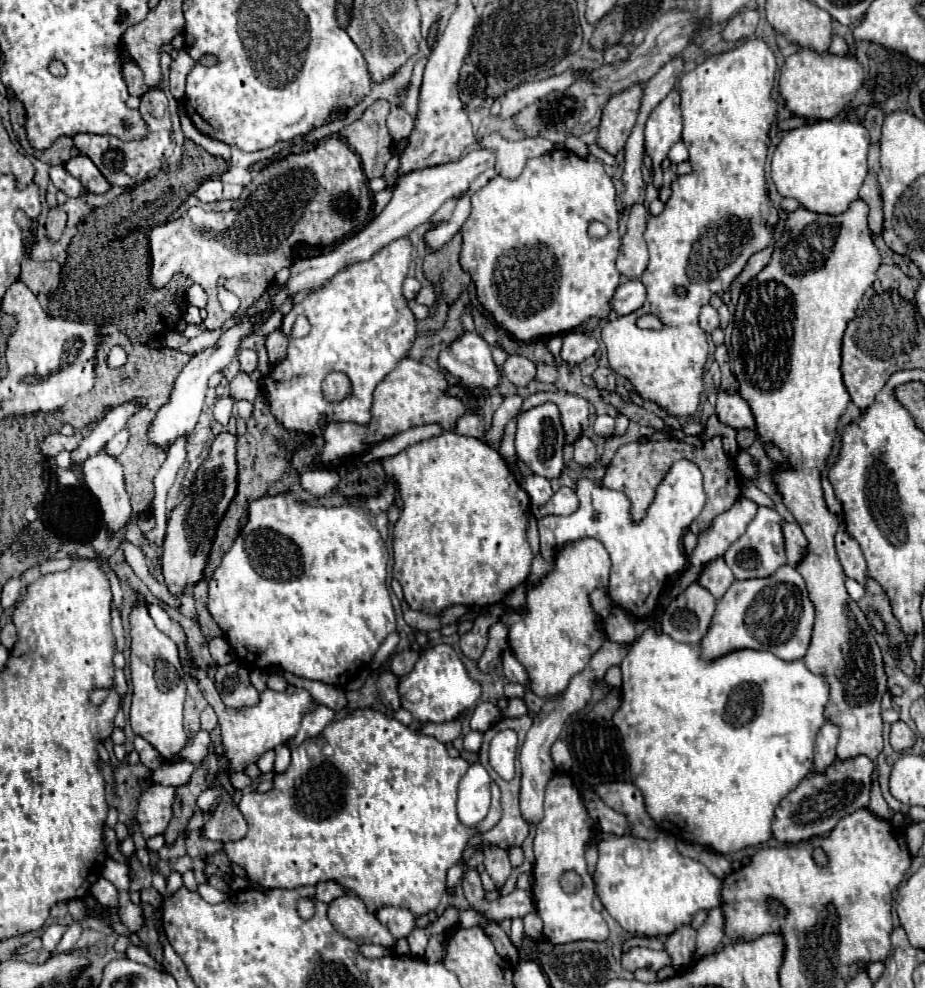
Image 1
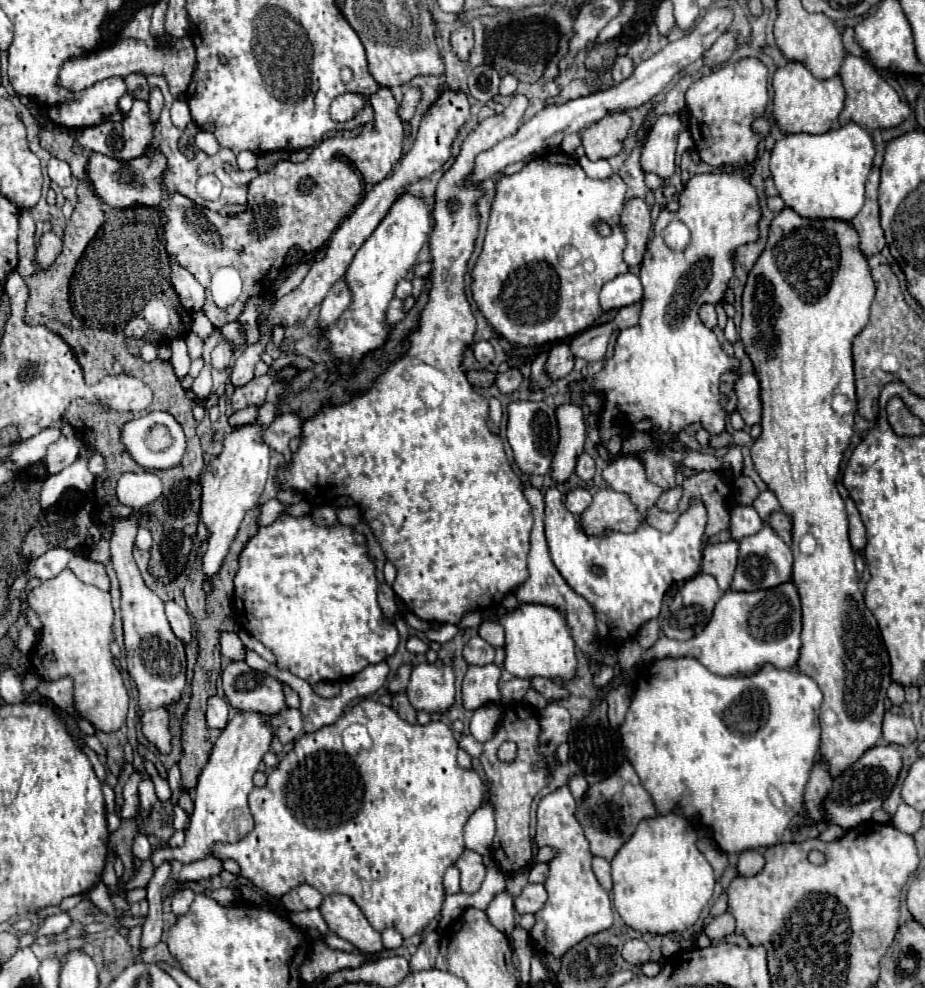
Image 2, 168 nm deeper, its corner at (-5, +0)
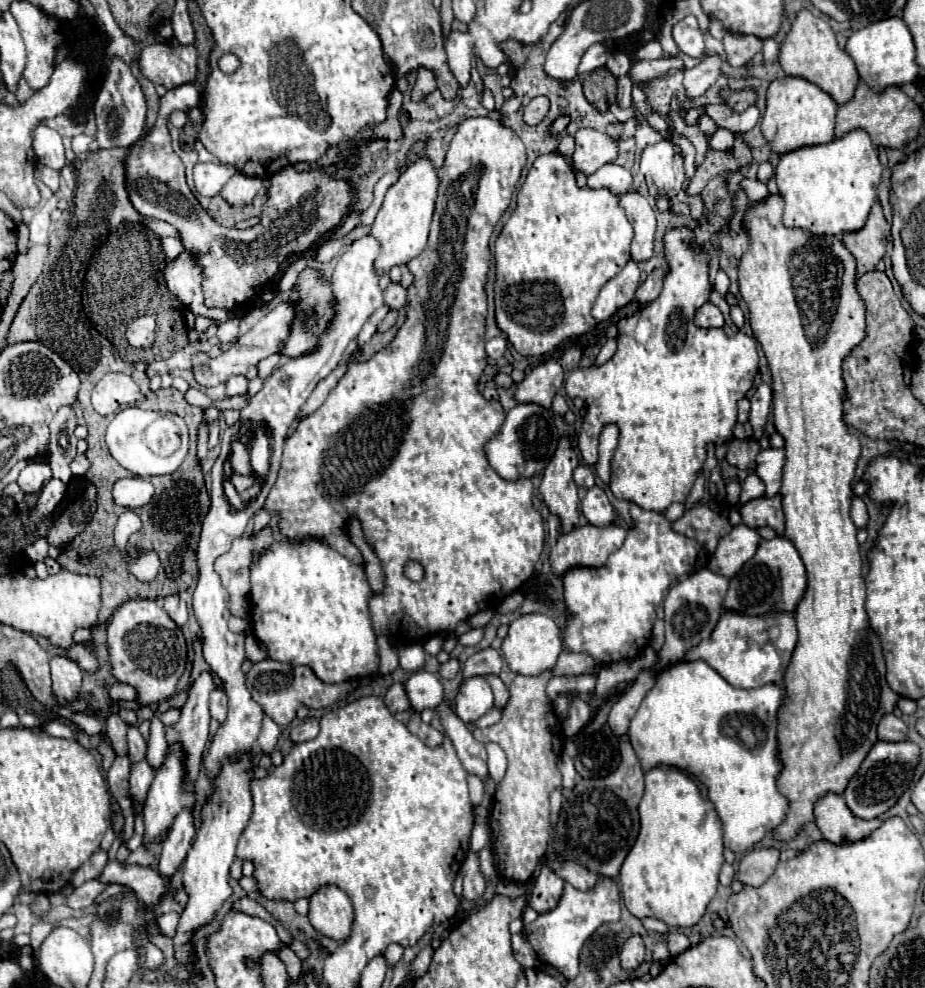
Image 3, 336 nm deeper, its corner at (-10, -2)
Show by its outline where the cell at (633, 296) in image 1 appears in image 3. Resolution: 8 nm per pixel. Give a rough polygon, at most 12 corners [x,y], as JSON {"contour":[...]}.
{"contour":[[635,260],[601,288],[593,318],[605,322],[629,304],[641,280]]}

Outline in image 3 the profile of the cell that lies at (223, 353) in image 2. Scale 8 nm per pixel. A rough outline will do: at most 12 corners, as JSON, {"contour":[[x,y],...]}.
{"contour":[[239,318],[219,326],[217,336],[223,344],[237,340]]}

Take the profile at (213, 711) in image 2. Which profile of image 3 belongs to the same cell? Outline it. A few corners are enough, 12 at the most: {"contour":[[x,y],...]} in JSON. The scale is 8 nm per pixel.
{"contour":[[211,692],[211,716],[219,722],[227,718],[227,694]]}

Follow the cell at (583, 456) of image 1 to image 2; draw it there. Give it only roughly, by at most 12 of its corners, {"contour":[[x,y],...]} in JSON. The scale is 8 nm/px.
{"contour":[[588,452],[578,458],[576,474],[592,480],[596,460]]}

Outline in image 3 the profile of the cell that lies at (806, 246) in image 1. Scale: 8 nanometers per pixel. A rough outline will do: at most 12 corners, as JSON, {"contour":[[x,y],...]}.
{"contour":[[751,202],[741,296],[805,564],[777,726],[793,840],[899,696],[849,514],[855,258]]}

